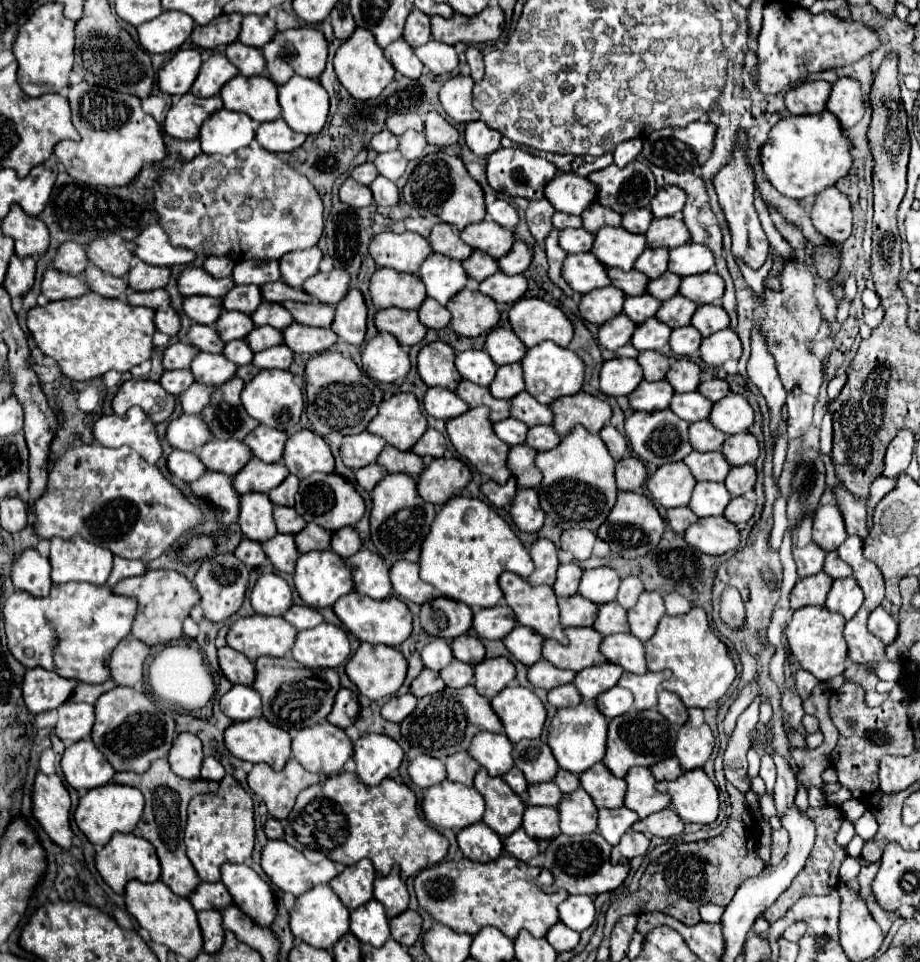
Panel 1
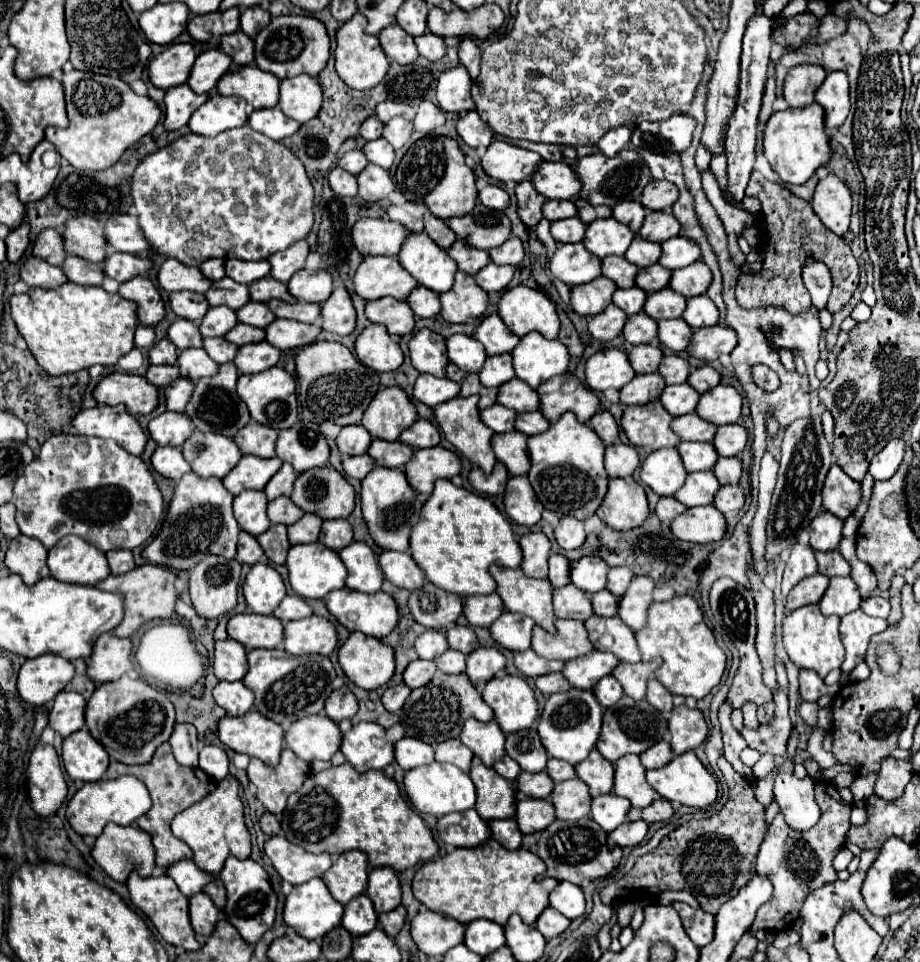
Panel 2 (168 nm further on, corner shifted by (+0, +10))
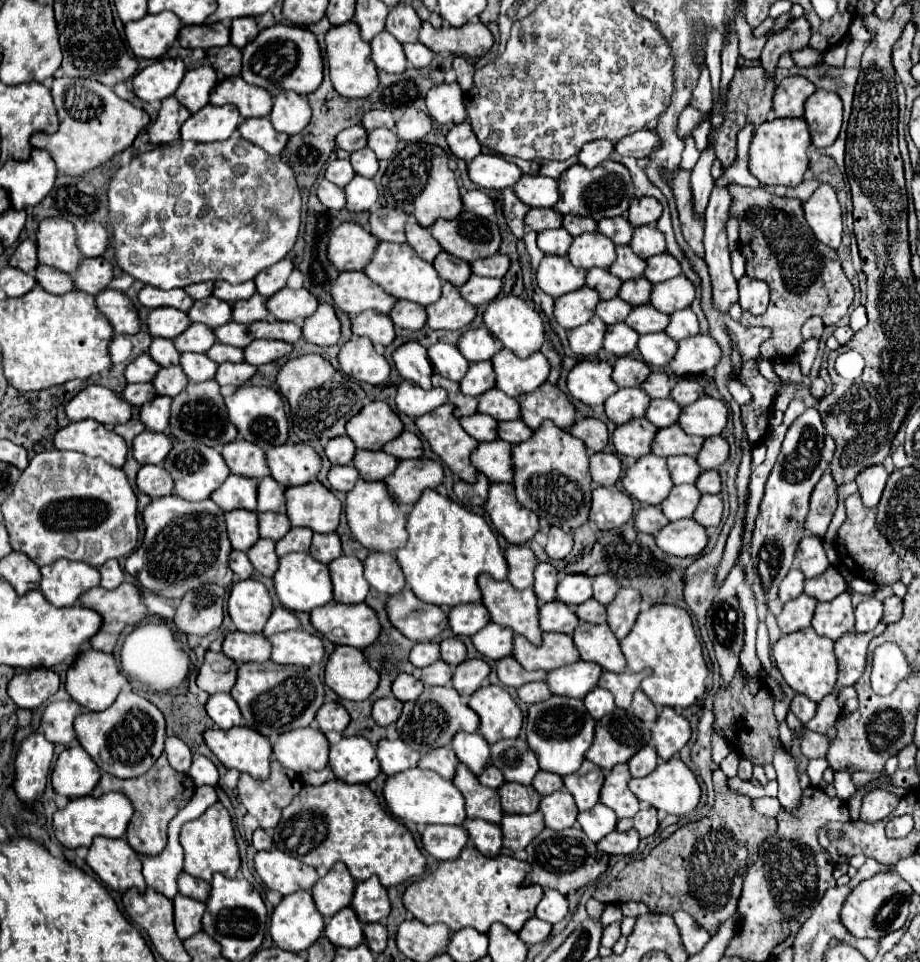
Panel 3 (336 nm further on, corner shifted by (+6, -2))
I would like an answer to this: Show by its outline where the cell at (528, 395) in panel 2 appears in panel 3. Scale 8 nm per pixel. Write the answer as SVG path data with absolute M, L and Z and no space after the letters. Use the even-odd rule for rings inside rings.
M491 388L485 394L479 396L479 406L481 414L493 416L497 422L501 420L517 420L519 418L519 406L515 398L509 398L505 392Z

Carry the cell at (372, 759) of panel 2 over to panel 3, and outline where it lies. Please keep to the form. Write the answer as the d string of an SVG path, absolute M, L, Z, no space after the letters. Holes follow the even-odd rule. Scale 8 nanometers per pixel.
M363 736L341 738L329 750L329 766L335 778L357 784L371 782L379 774L379 762L375 756L375 748Z

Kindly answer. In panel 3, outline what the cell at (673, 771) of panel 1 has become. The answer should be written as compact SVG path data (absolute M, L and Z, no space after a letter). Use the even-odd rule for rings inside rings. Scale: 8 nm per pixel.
M647 744L647 746L643 746L637 754L633 754L631 758L629 758L629 770L631 770L631 776L645 776L645 774L651 774L655 768L657 768L657 764L659 764L659 758L657 758L657 754L655 754L655 750L653 750L653 744Z

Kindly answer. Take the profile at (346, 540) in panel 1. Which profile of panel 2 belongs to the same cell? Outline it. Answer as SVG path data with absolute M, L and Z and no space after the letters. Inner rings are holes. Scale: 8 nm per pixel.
M325 520L319 540L321 540L327 548L339 552L339 550L343 550L347 544L353 542L353 528L351 528L351 524L349 524L347 520Z

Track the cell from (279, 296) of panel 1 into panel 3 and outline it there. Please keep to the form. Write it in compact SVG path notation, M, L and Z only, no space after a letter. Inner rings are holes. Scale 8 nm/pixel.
M253 294L249 300L241 300L233 304L233 320L239 324L249 326L257 320L267 320L269 312L265 312L265 298L261 294Z

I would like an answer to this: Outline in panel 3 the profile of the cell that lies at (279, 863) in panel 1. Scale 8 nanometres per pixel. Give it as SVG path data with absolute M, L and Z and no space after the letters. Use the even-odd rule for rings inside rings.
M277 848L255 854L255 872L269 890L277 890L283 896L297 890L311 890L319 880L317 870L297 862Z

